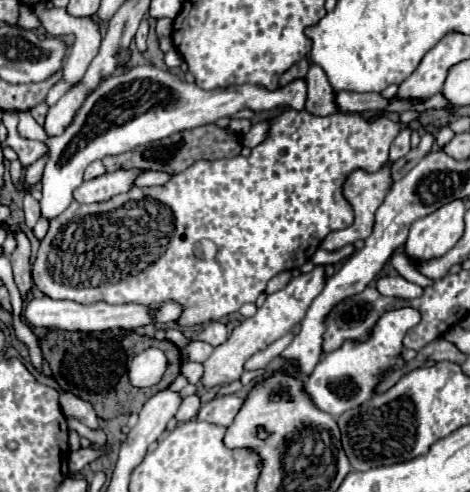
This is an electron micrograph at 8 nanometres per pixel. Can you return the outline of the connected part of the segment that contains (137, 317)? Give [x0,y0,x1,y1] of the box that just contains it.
[23,298,181,332]

